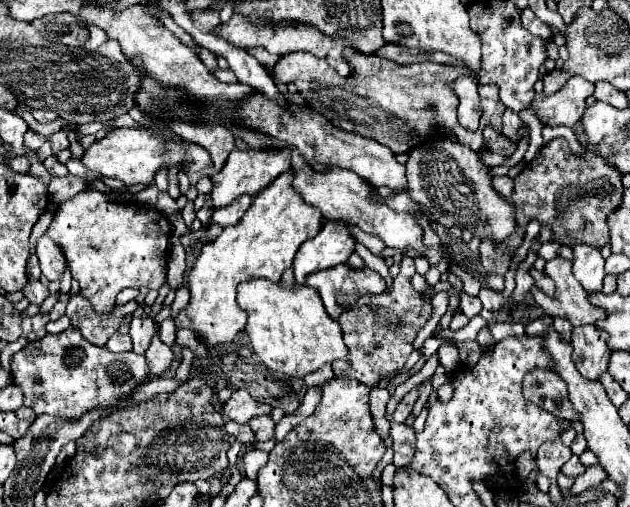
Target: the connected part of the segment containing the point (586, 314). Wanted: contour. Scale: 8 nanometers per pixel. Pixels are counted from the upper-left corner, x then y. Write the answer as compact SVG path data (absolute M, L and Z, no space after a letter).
M554 257L552 261L548 261L544 271L548 271L550 277L554 279L556 295L548 297L542 291L536 291L536 287L532 287L530 293L534 301L544 309L546 315L564 317L574 327L578 323L594 325L598 321L604 321L608 313L602 307L596 307L590 303L590 293L580 283L576 283L570 269L572 269L572 263L562 257Z

